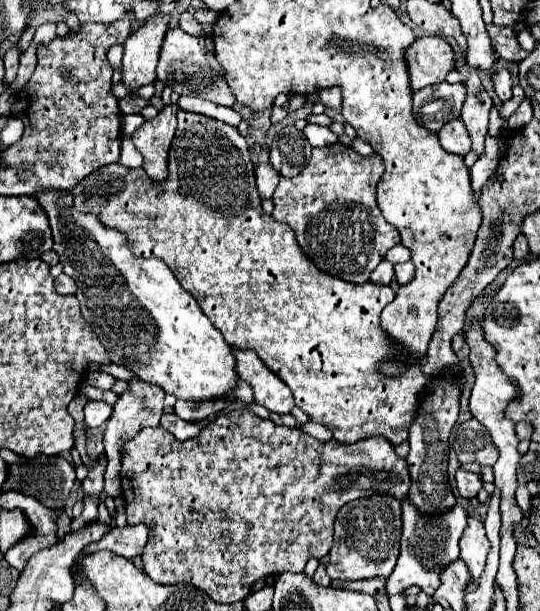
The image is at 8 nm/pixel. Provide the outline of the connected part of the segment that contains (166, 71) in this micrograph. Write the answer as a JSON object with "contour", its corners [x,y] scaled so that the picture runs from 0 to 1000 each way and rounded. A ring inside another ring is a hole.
{"contour":[[[317,46],[306,59],[298,95],[291,108],[291,128],[309,137],[331,154],[331,157],[365,157],[391,167],[402,167],[409,173],[435,173],[435,157],[417,131],[417,115],[402,101],[398,88],[380,75],[376,62],[357,62],[354,56],[339,52],[335,46]]]}

